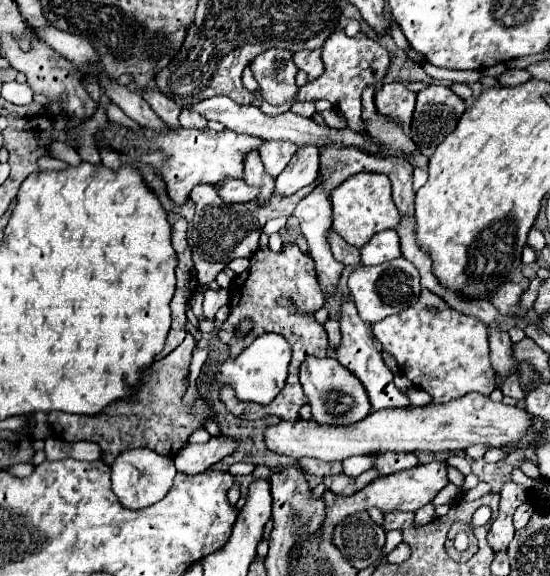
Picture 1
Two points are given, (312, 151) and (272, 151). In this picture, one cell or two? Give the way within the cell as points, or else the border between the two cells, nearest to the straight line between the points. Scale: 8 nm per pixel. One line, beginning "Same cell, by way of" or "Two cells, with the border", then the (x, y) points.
Two cells, with the border (274, 179), (287, 167), (287, 164), (298, 150), (298, 146)

